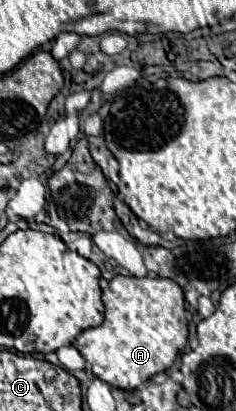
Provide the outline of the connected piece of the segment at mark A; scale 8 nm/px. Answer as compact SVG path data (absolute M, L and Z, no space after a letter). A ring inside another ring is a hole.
M114 276L108 282L108 288L102 294L104 302L104 322L98 328L88 328L80 332L74 346L86 358L88 370L92 370L100 380L108 382L112 388L134 390L152 376L166 372L178 354L188 344L188 318L186 318L186 300L182 288L168 278L136 278L136 276Z

